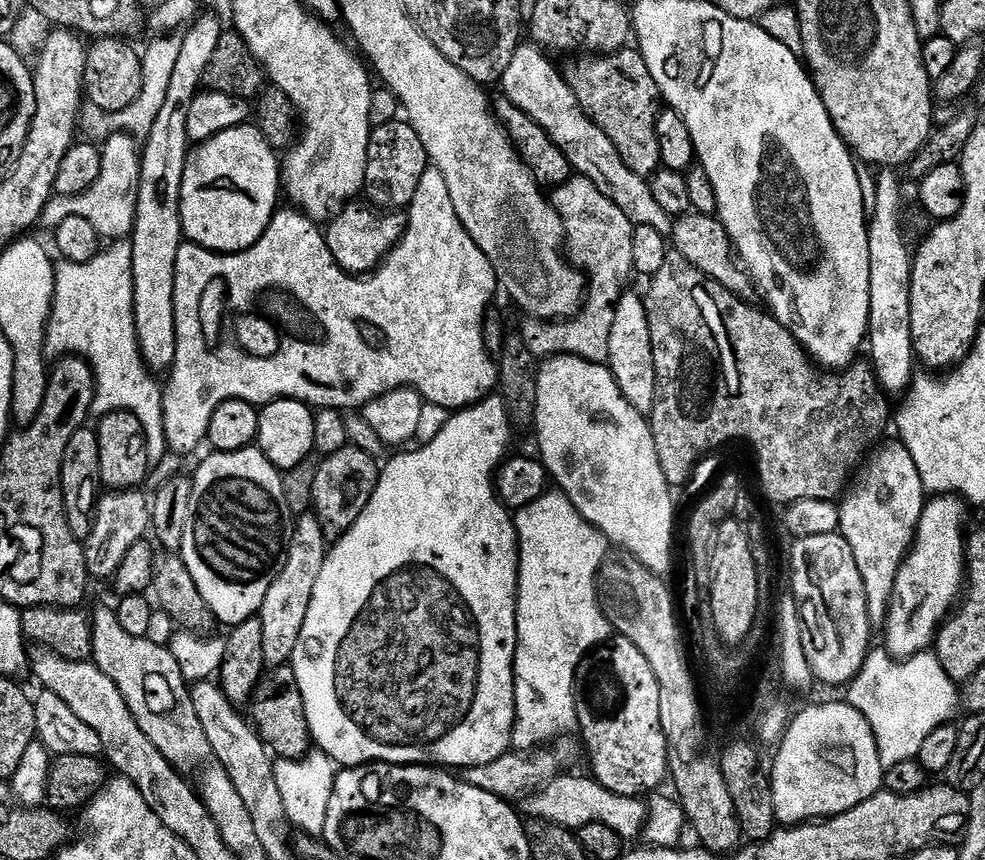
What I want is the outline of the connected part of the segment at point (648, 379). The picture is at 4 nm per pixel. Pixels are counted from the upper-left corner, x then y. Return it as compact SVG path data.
M625 291L620 297L614 327L610 330L610 350L607 367L614 374L623 396L639 413L651 415L656 401L657 371L654 370L653 343L650 342L650 322L646 314L644 296L641 293Z

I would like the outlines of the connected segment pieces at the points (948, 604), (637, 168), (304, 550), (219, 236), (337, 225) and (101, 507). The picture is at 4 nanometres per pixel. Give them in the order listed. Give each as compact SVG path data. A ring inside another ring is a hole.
M933 495L922 510L912 549L898 570L888 618L882 625L883 643L897 660L908 660L933 647L940 625L957 607L966 584L964 545L965 501L958 495Z
M631 47L609 56L577 60L580 61L564 68L562 73L580 108L606 134L631 172L645 178L659 172L662 165L656 123L662 111L662 97L654 74L650 74L650 66Z
M315 514L307 515L295 521L286 562L278 578L274 578L270 590L266 590L266 598L258 613L258 619L262 622L262 654L264 663L269 669L285 667L291 661L294 650L298 646L298 638L302 638L302 626L306 626L306 610L310 610L310 598L314 598L314 582L318 582L318 574L322 574L322 566L330 551L330 542L322 534L322 526L318 518Z
M249 122L238 126L234 130L226 130L222 134L218 134L214 138L197 143L191 149L188 161L186 162L186 170L184 171L184 181L182 182L182 194L180 195L180 227L183 235L187 237L193 244L197 244L199 248L207 248L208 251L217 254L235 254L245 252L248 248L253 248L262 238L262 234L266 230L266 226L271 222L272 215L278 211L276 199L282 196L282 164L278 159L277 149L270 147L268 140L264 137L263 132L255 123Z
M349 202L327 221L324 237L334 262L357 278L376 271L398 246L408 229L408 213L404 210L381 210L371 203ZM328 227L328 228L327 228Z
M112 490L101 495L96 506L94 530L90 530L88 539L83 541L86 566L93 581L111 581L118 566L122 566L123 560L126 559L126 550L130 550L134 542L143 540L149 535L152 526L152 506L149 497L144 497L142 493L140 490L126 492Z

